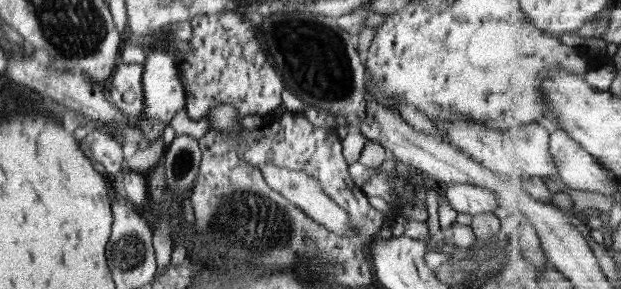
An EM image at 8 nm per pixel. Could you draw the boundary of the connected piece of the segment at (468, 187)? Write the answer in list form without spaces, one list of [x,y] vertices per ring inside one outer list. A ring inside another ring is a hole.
[[[459,182],[444,187],[443,193],[456,212],[472,215],[499,212],[495,194],[481,186]]]

